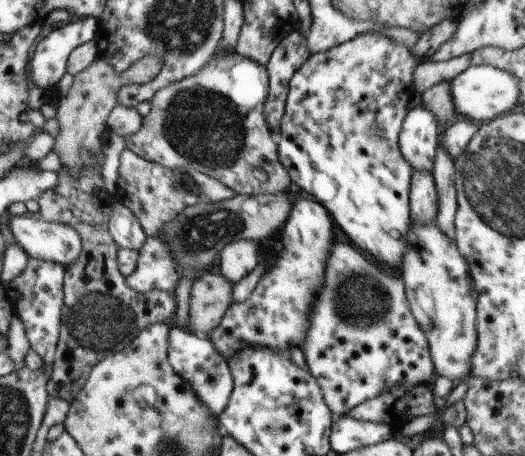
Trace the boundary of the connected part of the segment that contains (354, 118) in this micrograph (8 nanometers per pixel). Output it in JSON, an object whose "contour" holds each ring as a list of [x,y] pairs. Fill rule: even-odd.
{"contour":[[[376,32],[363,33],[328,51],[312,53],[289,82],[281,134],[277,136],[277,154],[291,182],[324,206],[335,226],[361,250],[369,252],[368,257],[397,272],[405,260],[405,236],[412,221],[409,193],[413,171],[401,154],[398,136],[407,106],[417,91],[413,78],[417,65],[410,48]]]}

